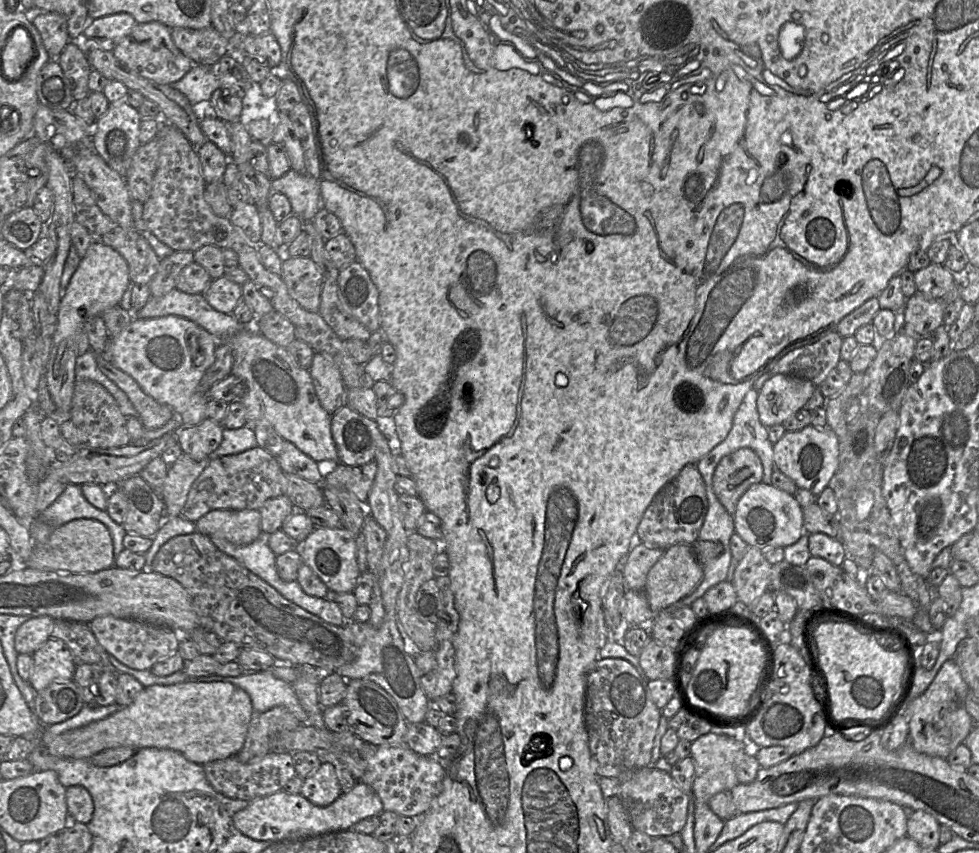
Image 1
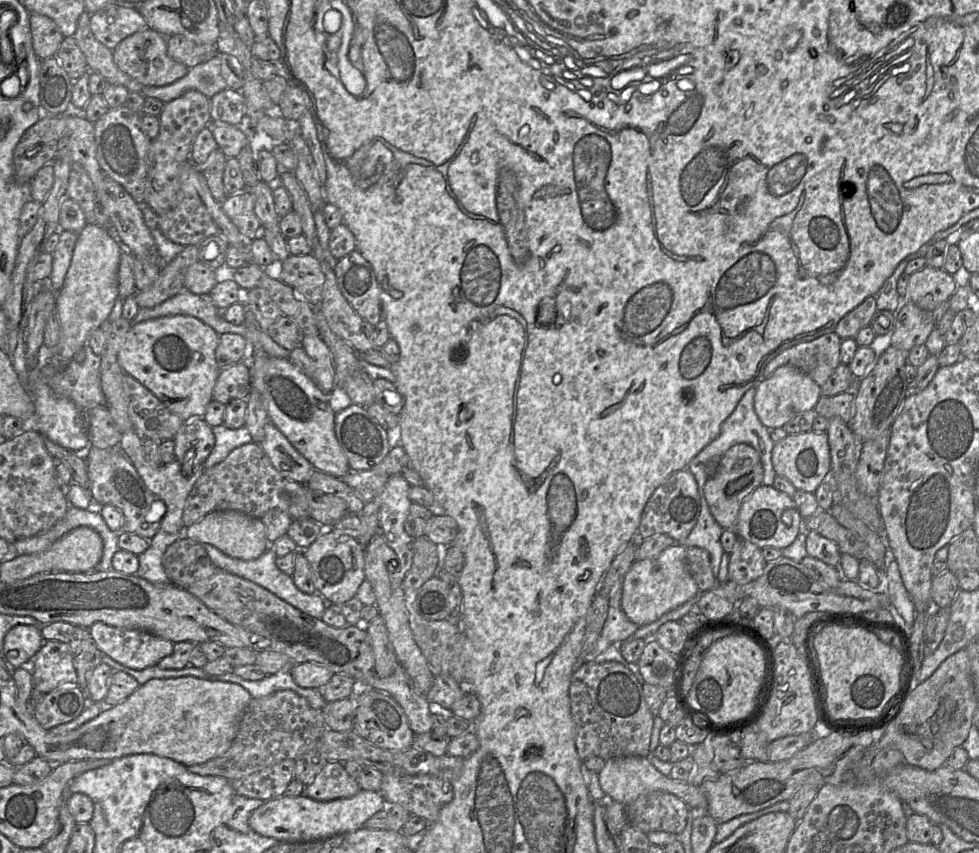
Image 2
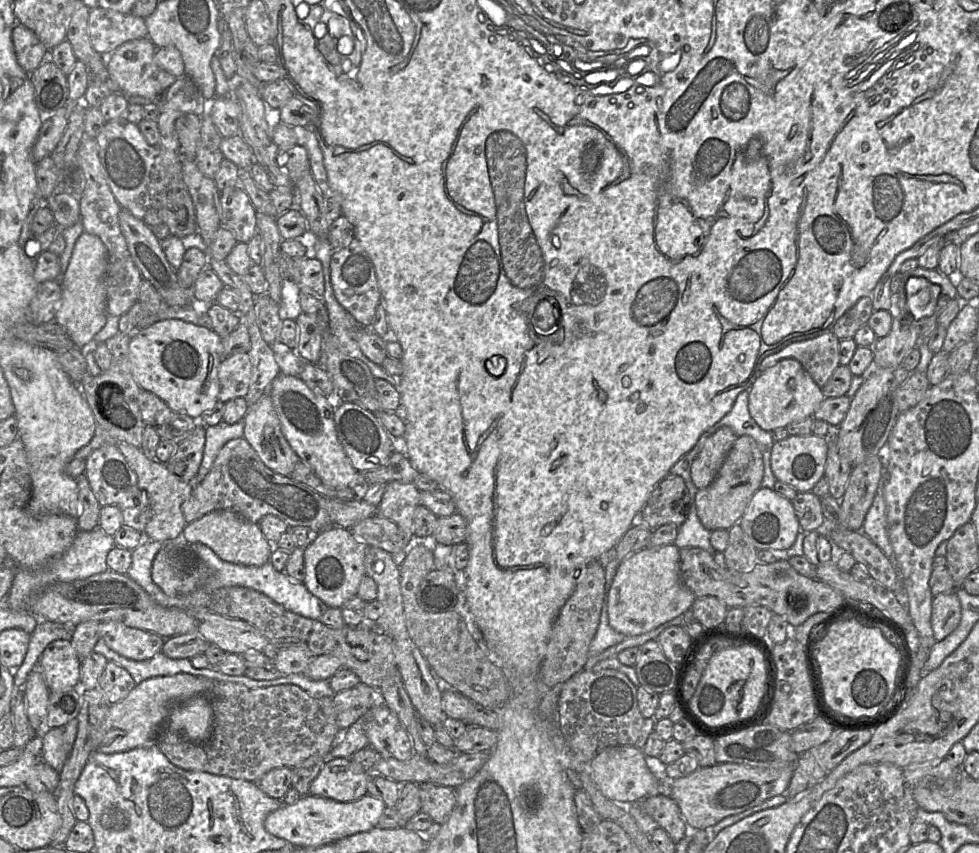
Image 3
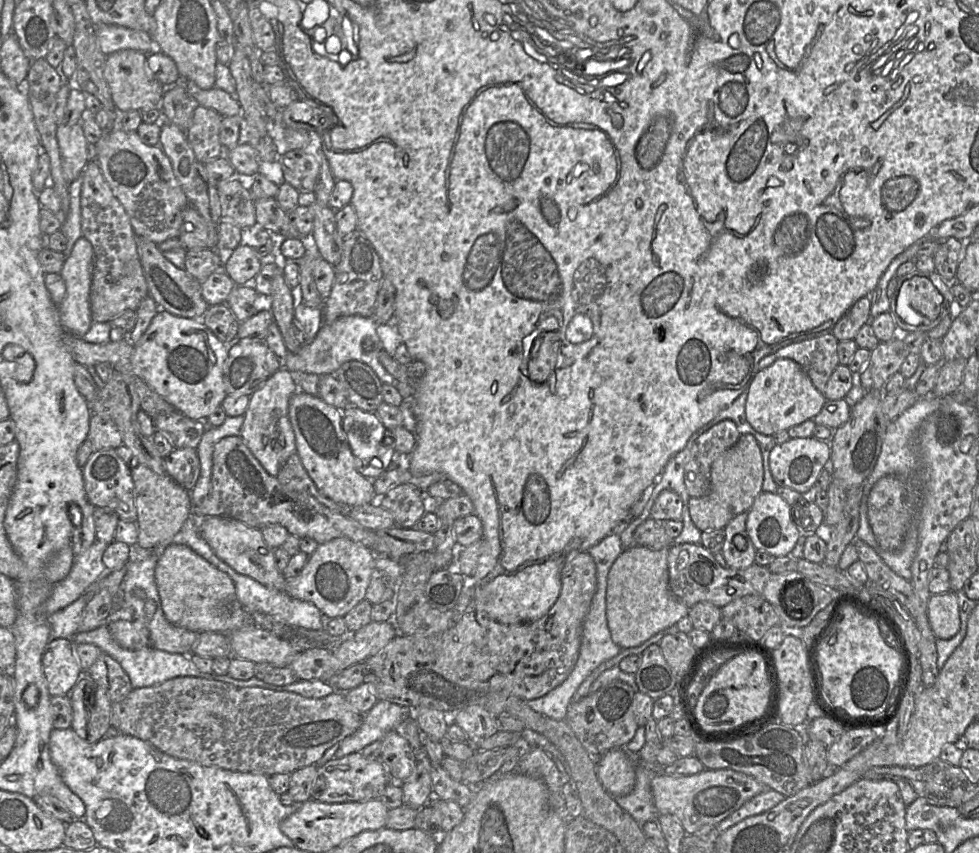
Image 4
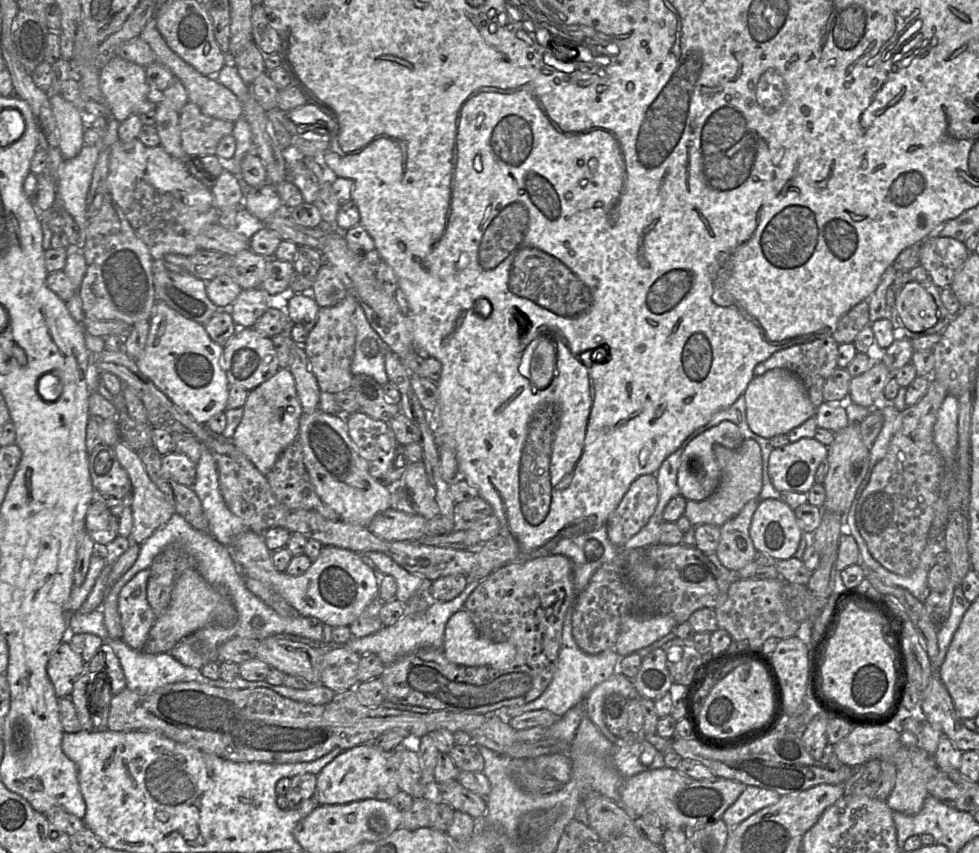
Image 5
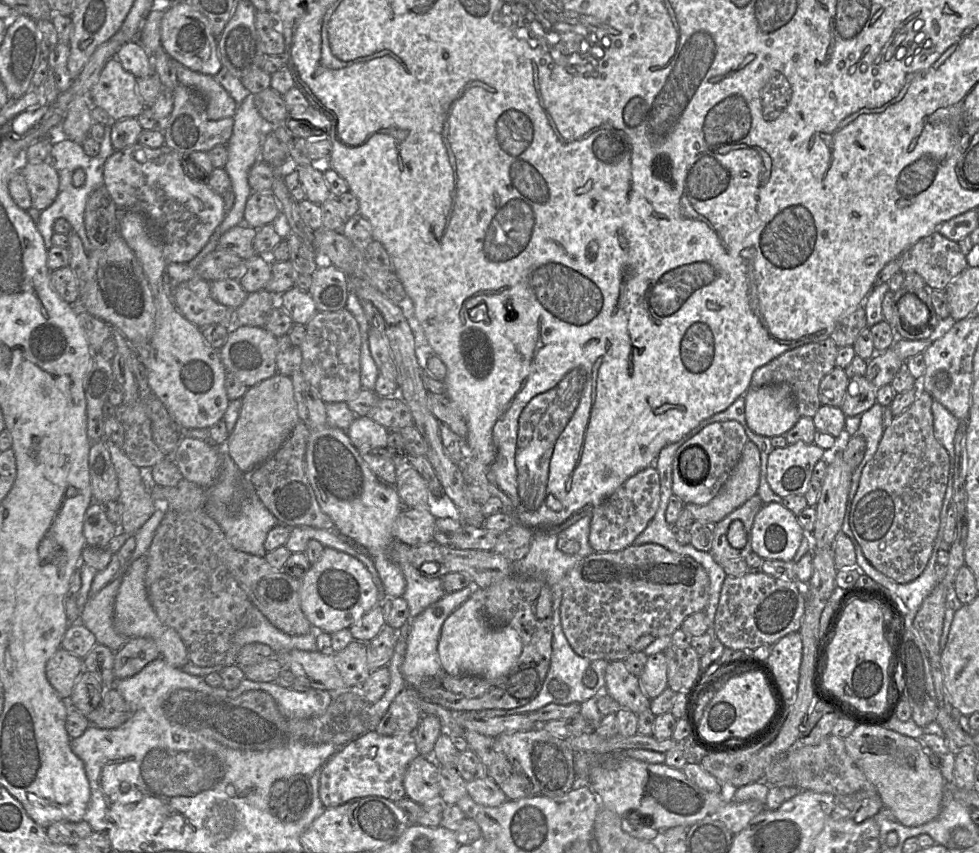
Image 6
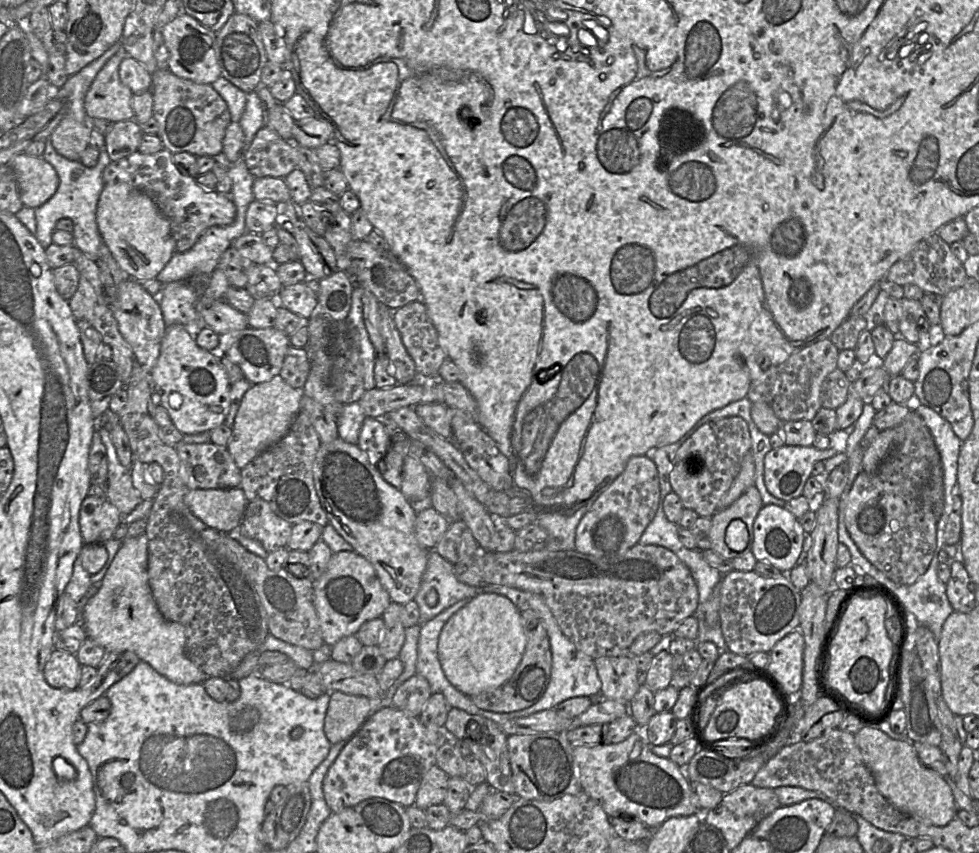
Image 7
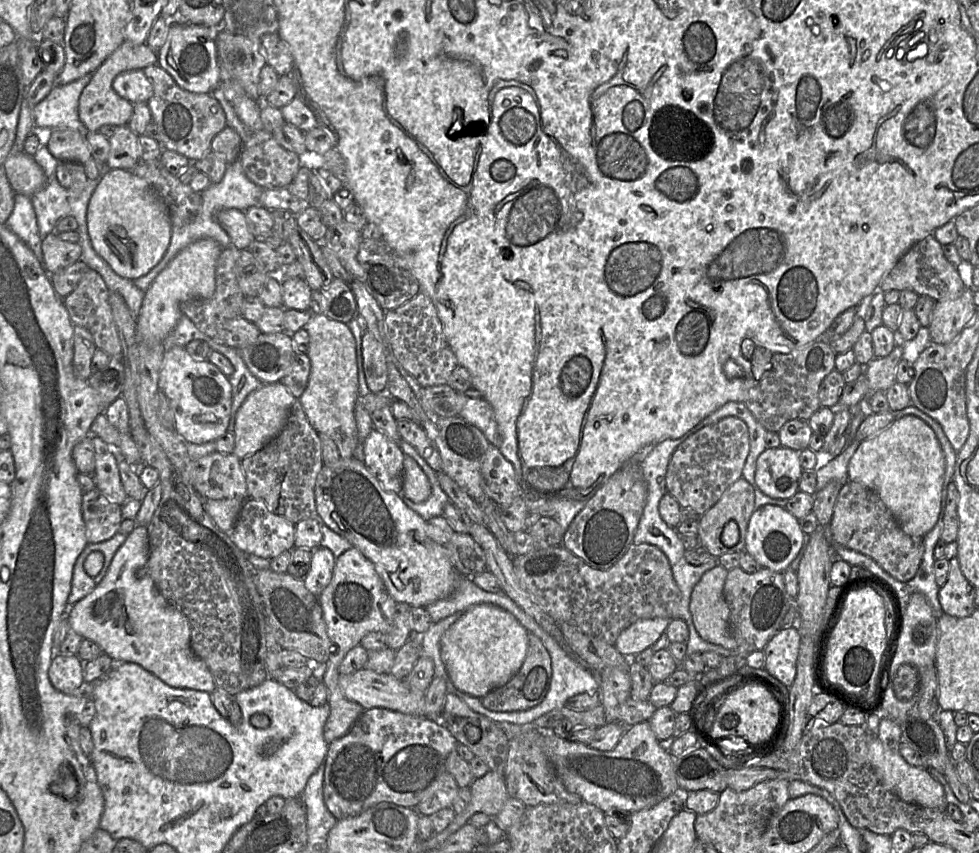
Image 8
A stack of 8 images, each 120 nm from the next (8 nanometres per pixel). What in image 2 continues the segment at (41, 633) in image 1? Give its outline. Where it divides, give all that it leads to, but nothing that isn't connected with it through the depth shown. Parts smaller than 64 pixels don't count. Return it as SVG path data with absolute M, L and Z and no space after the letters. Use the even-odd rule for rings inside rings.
M17 625L4 638L4 657L16 669L29 666L44 641L40 626Z

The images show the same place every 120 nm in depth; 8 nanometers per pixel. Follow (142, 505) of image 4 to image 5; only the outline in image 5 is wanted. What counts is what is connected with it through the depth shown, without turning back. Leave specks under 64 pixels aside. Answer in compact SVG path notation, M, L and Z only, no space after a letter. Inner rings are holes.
M119 441L113 450L121 466L127 472L133 490L130 508L133 514L133 528L129 536L130 542L140 545L149 538L155 530L165 524L175 513L173 505L149 478L138 453L131 450L125 443Z

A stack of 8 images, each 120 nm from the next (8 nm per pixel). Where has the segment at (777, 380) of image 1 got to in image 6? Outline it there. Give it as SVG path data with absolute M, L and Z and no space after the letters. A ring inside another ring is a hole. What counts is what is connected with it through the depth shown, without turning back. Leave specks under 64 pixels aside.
M787 384L749 388L745 393L745 415L752 431L769 438L785 435L801 417Z

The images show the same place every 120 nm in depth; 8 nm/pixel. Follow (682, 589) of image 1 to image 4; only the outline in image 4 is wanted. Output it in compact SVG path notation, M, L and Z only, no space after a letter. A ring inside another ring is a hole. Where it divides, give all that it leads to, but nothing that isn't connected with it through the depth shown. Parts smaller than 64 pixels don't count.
M632 545L617 557L609 574L606 592L606 617L612 640L621 648L636 647L658 632L676 624L688 615L689 608L679 600L669 587L668 548L653 550Z

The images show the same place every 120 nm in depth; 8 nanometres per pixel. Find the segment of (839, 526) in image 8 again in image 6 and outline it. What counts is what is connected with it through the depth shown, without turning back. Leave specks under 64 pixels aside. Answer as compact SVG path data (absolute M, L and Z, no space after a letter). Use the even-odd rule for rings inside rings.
M918 384L915 401L884 429L874 456L862 470L850 510L850 527L866 559L901 584L919 577L929 561L948 484L950 458L935 437L932 402Z

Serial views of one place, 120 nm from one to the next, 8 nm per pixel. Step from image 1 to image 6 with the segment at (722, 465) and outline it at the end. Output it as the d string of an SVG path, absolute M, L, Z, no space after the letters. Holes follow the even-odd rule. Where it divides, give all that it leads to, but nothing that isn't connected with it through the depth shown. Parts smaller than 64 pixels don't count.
M748 440L742 455L718 494L705 505L684 504L696 521L717 523L757 494L760 482L760 452Z

